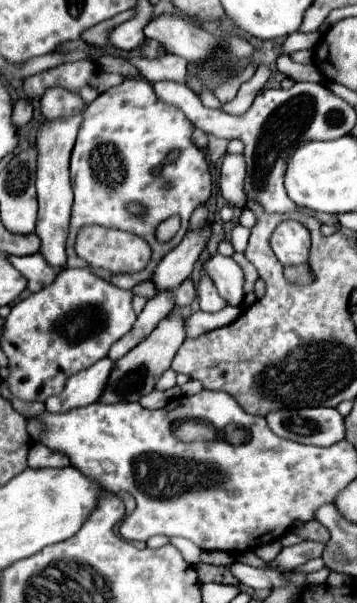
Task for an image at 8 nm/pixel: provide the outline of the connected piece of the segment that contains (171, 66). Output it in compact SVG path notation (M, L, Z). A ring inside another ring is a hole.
M164 54L156 60L150 58L124 58L132 66L140 70L140 74L148 82L158 82L158 80L174 80L174 82L186 82L186 60L174 54Z

